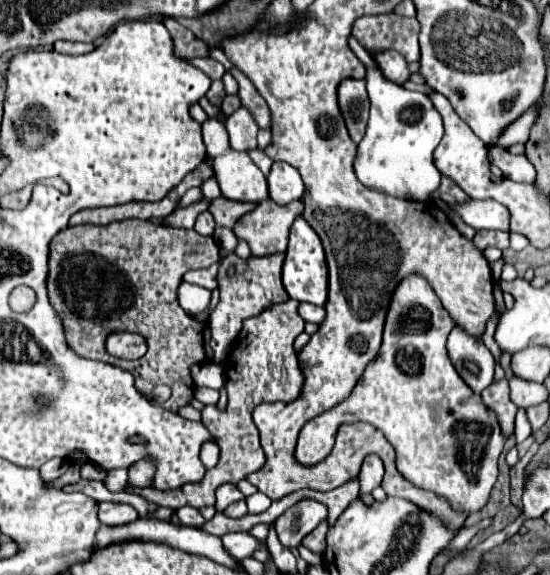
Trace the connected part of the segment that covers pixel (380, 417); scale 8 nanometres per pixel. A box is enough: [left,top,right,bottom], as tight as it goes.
[295,275,505,513]

